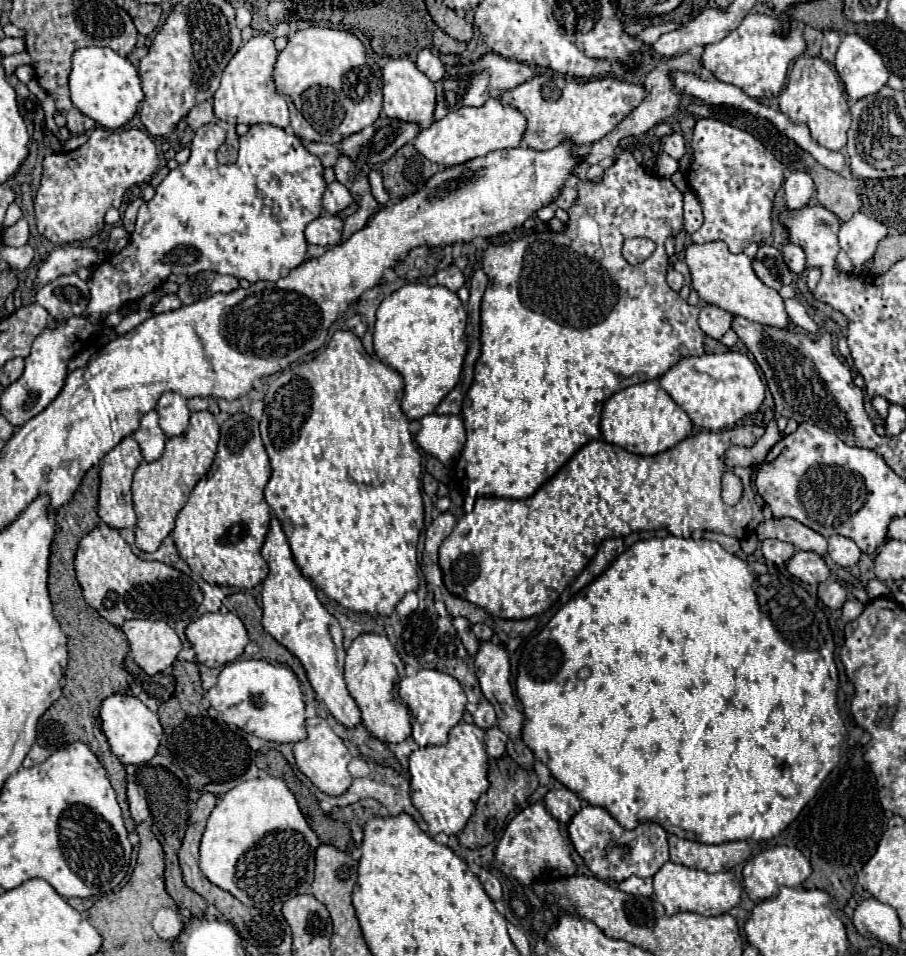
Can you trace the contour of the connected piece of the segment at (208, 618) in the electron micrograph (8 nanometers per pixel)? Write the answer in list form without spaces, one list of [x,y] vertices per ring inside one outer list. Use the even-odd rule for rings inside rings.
[[[206,613],[186,627],[186,637],[196,651],[196,661],[206,667],[236,661],[250,643],[244,623],[234,613]]]

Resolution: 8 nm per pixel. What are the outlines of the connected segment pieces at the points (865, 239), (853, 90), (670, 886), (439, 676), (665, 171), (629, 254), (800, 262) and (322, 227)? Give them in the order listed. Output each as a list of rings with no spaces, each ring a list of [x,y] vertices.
[[[854,213],[850,221],[842,223],[838,239],[840,247],[848,253],[852,263],[856,267],[862,267],[872,259],[878,241],[884,239],[886,233],[886,225],[882,225],[880,221],[866,217],[864,213]]]
[[[844,35],[836,53],[836,71],[850,99],[878,93],[888,81],[888,69],[880,53],[858,35]]]
[[[668,861],[654,875],[654,895],[668,915],[676,915],[680,911],[692,911],[700,915],[722,915],[740,903],[742,883],[730,871],[706,873]]]
[[[420,669],[416,675],[404,677],[398,683],[398,695],[406,703],[408,711],[412,713],[412,737],[418,745],[444,745],[448,739],[448,731],[462,719],[466,709],[466,695],[460,683],[440,671],[434,669]]]
[[[660,151],[656,157],[656,167],[658,167],[659,177],[672,177],[678,171],[678,161],[672,159],[668,153]]]
[[[626,239],[622,247],[622,255],[628,263],[636,265],[636,263],[642,263],[654,251],[654,247],[656,245],[650,239]]]
[[[784,245],[782,255],[784,255],[784,261],[790,271],[802,273],[806,269],[806,255],[798,245]]]
[[[320,215],[312,223],[308,223],[308,227],[304,231],[306,241],[310,245],[318,245],[318,247],[332,247],[340,241],[342,227],[344,227],[344,223],[336,215]]]

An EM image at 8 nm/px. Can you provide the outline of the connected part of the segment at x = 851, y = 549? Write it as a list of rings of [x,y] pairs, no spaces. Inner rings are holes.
[[[832,535],[828,539],[828,555],[836,565],[852,567],[860,561],[862,553],[860,553],[858,545],[852,539],[842,537],[842,535]]]

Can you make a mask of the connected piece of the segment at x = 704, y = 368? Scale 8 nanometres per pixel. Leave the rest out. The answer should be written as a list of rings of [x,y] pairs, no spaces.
[[[736,351],[686,357],[662,375],[660,387],[688,413],[694,425],[708,431],[732,429],[742,417],[758,413],[764,403],[764,385],[754,363]]]

